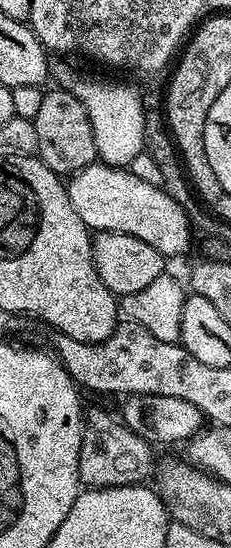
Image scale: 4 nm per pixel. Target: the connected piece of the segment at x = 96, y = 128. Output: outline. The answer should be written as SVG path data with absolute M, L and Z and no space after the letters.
M70 67L60 68L58 79L62 82L59 84L73 93L84 109L88 109L98 159L110 167L129 168L130 162L147 146L146 111L142 108L141 97L126 83L93 83L90 79L81 79Z

